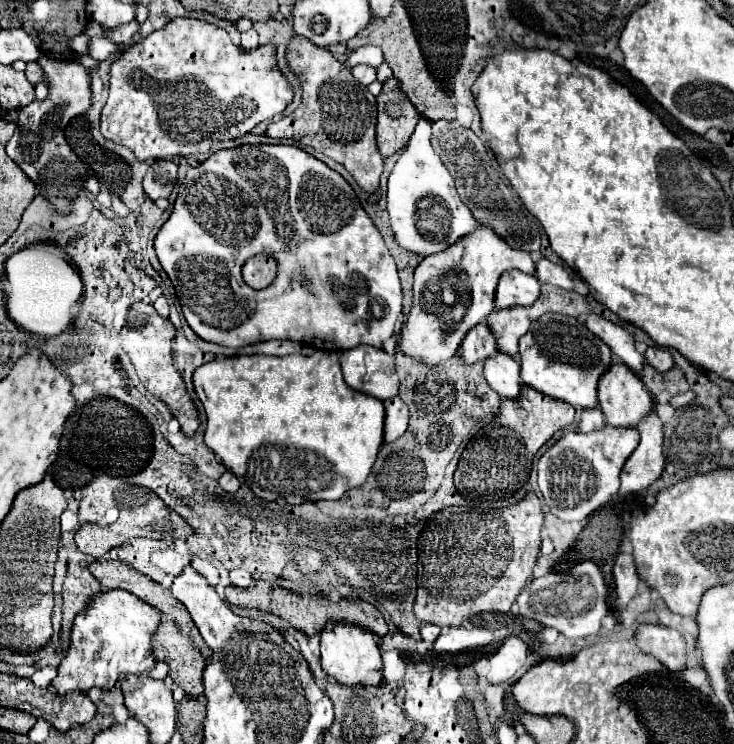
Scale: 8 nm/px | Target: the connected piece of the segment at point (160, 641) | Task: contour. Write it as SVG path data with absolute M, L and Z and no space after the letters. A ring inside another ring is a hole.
M162 622L158 626L154 636L154 654L170 666L170 678L188 696L200 698L204 694L202 672L206 668L206 660L190 638L180 634L174 622Z

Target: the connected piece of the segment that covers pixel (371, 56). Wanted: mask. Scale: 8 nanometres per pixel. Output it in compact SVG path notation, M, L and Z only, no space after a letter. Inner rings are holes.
M340 44L340 46L336 46L336 50L350 54L350 58L348 58L348 66L350 66L350 68L356 66L356 64L368 64L368 66L378 68L378 66L384 62L382 50L380 50L378 46L362 46L362 48L350 52L350 50L346 50L344 44Z

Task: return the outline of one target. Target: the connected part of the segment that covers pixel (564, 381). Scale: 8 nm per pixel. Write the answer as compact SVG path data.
M546 314L530 326L530 332L520 340L520 374L522 382L544 396L572 404L574 408L596 408L598 406L598 380L612 364L612 352L598 336L594 336L586 324L578 318L564 314Z

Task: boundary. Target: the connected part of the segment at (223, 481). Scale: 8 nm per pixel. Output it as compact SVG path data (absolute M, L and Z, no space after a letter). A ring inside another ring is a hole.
M224 472L220 478L218 478L218 484L226 490L226 492L236 492L240 488L240 480L232 474L232 472Z

